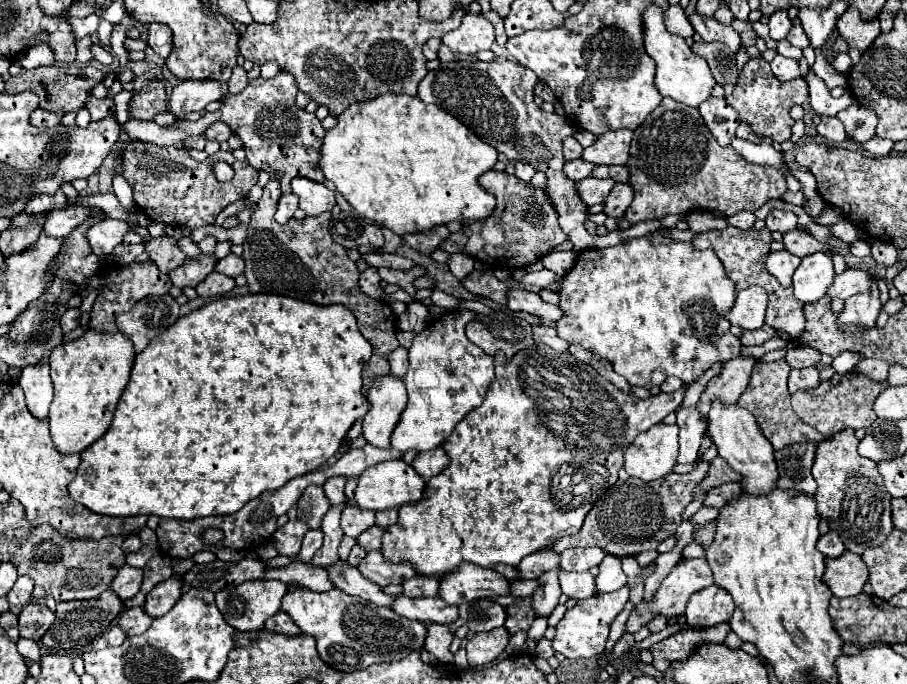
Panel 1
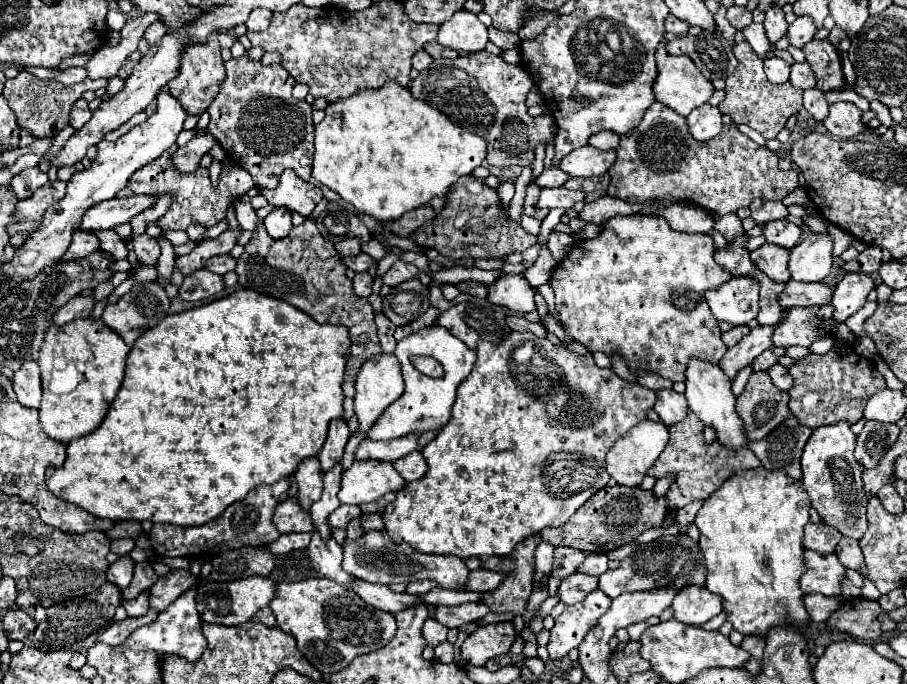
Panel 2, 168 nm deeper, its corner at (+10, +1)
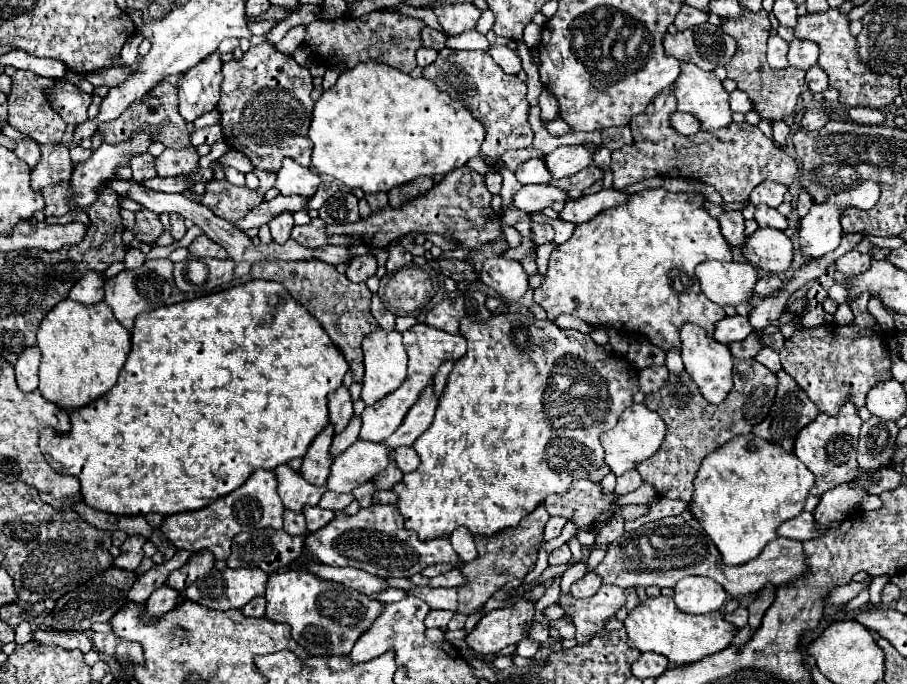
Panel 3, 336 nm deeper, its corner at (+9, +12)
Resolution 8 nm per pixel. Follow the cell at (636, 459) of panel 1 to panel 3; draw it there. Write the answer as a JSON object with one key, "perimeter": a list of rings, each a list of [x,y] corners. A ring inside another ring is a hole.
{"perimeter":[[[631,405],[623,411],[623,415],[619,417],[619,423],[601,435],[601,445],[605,449],[605,463],[609,465],[613,475],[623,475],[625,471],[635,469],[641,461],[657,453],[657,449],[663,443],[663,437],[665,437],[663,419],[655,411],[643,405]]]}

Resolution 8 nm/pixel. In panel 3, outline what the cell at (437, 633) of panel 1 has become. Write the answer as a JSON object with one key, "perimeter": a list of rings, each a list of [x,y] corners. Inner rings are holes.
{"perimeter":[[[429,611],[425,625],[427,627],[437,627],[441,631],[447,631],[447,623],[453,619],[453,611]]]}

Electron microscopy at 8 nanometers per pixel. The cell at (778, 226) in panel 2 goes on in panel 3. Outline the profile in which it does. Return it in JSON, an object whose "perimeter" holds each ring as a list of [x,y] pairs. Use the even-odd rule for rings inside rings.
{"perimeter":[[[755,205],[755,221],[759,223],[759,227],[773,227],[773,229],[787,229],[787,219],[777,211],[771,209],[767,205]]]}

